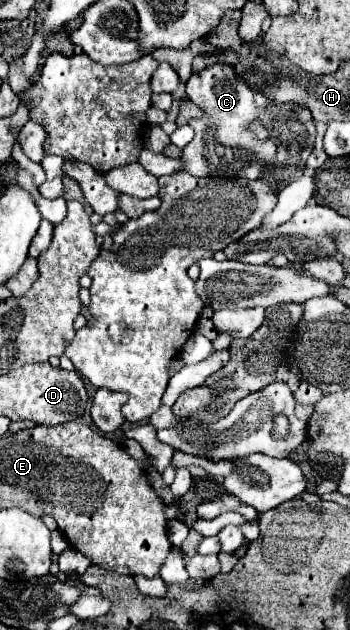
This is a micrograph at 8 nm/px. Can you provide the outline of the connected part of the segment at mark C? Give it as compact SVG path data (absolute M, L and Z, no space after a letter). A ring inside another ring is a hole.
M217 62L199 74L191 74L187 80L187 98L199 108L205 108L205 116L189 120L189 126L195 130L195 138L181 154L185 172L199 178L219 176L255 180L261 176L265 166L275 162L275 144L271 140L259 140L247 130L247 126L257 118L257 106L253 102L251 88L237 80L231 64ZM257 154L259 162L255 160Z

